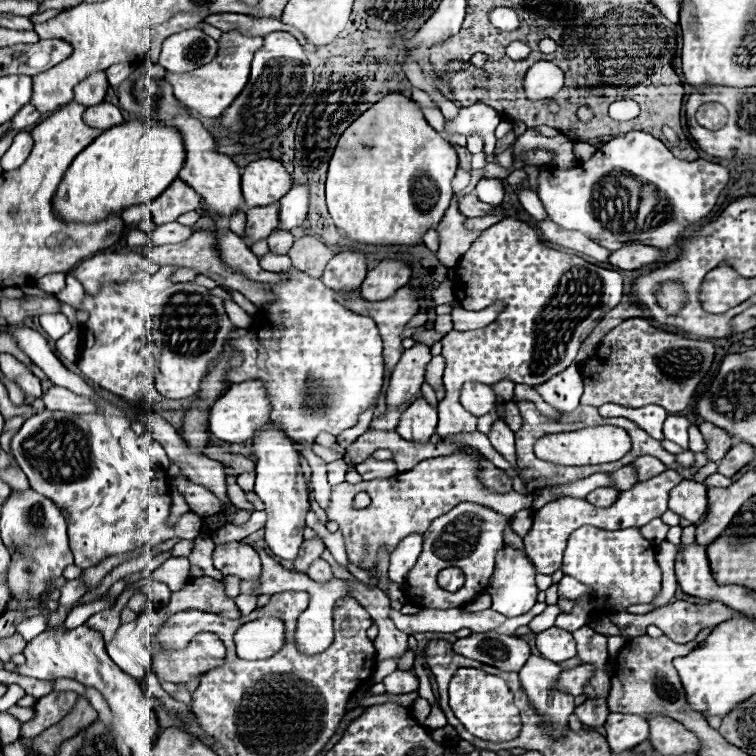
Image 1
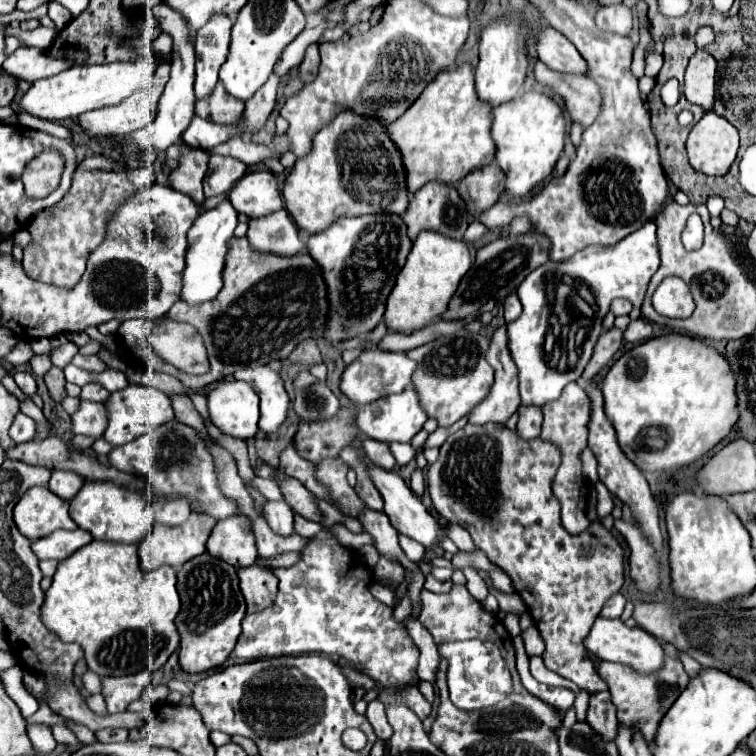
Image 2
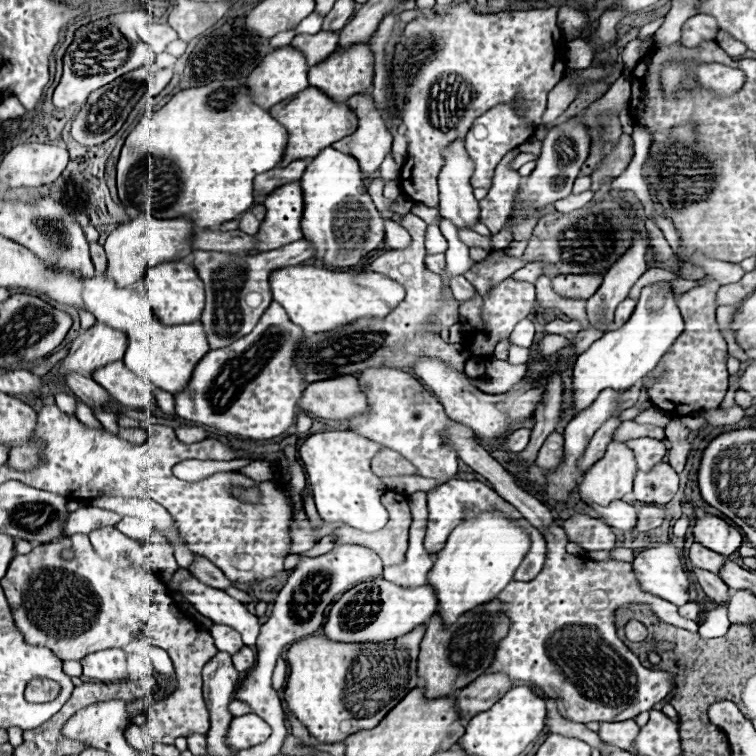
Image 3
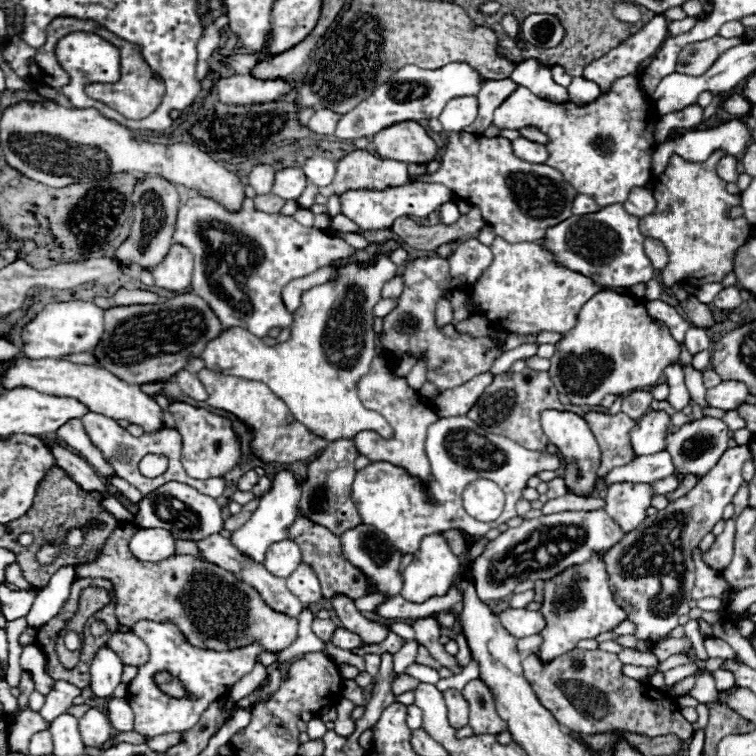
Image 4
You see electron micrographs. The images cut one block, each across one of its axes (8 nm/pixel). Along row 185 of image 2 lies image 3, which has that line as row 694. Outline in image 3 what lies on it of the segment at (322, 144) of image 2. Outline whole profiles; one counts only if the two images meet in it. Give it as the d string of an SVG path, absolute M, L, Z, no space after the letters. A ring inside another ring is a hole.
M426 624L400 640L344 644L316 634L292 644L286 652L290 666L284 700L318 744L342 742L354 732L374 728L412 688L416 688L416 660Z

